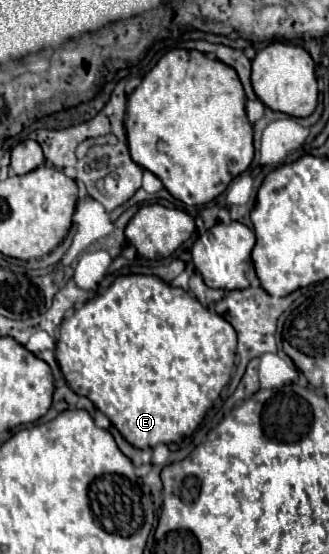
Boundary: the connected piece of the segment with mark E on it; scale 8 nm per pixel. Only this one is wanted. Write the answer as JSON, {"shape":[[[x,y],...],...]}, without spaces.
{"shape":[[[120,275],[108,287],[106,293],[86,301],[78,311],[74,311],[70,317],[62,321],[60,335],[56,341],[56,359],[72,391],[88,397],[104,415],[108,415],[108,419],[124,435],[124,439],[138,449],[153,448],[158,443],[176,443],[176,441],[182,441],[182,437],[192,435],[192,431],[200,425],[202,417],[206,415],[206,407],[212,405],[212,401],[220,395],[224,385],[230,381],[234,371],[234,355],[236,355],[234,327],[226,319],[222,319],[222,315],[218,315],[216,311],[210,311],[204,305],[200,305],[200,301],[188,295],[188,291],[184,291],[182,287],[170,287],[166,281],[158,279],[156,275]]]}

